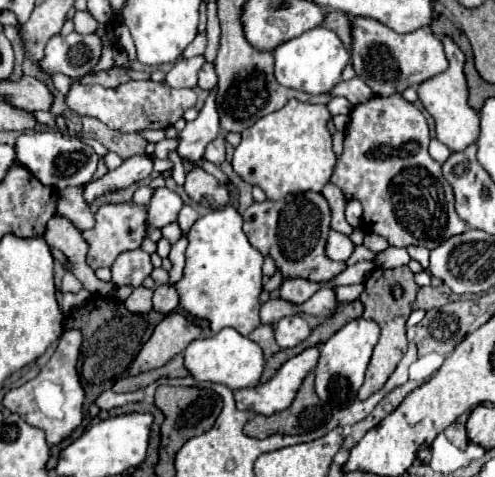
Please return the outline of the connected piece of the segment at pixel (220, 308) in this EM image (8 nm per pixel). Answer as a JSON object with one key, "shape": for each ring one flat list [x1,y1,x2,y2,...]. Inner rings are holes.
{"shape":[[233,205,209,211,195,221,187,239,183,279,175,283,181,307,195,317,207,319,213,333,233,327,241,335,249,335,261,323,259,293,263,285,261,267,265,257,245,237,241,215]]}

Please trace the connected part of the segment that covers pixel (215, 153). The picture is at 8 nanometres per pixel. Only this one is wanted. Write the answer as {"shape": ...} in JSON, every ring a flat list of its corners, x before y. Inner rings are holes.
{"shape":[[219,135,215,141,211,141,207,145,205,159,211,161,211,163,215,163,215,165,221,165,225,161,225,139,223,139,223,135]]}

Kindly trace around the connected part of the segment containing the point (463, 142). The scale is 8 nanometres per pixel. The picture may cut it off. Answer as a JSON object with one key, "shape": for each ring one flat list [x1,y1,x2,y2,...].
{"shape":[[443,37,443,45,445,45,445,55,449,59,449,69,443,71,441,75,435,75,433,79,427,79,425,83,421,83,417,87,417,93,419,93,419,99,421,99,423,107,435,119,437,139,443,145,447,145,451,151,465,151,465,147,469,147,471,143,477,141,479,115,467,103,469,91,467,91,467,81,465,81,465,75,463,75,465,55,461,53,461,49,449,37]]}

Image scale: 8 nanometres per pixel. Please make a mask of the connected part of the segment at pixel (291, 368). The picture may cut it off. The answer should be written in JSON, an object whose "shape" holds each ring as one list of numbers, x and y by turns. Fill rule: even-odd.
{"shape":[[317,347,305,349,297,357,289,359,275,377,271,377,267,383,257,385,253,389,239,389,235,391,235,401,239,411,253,411,259,415,273,415,277,411,283,411,291,405,295,399,295,393,299,391,303,379,309,371,315,369,319,361]]}

